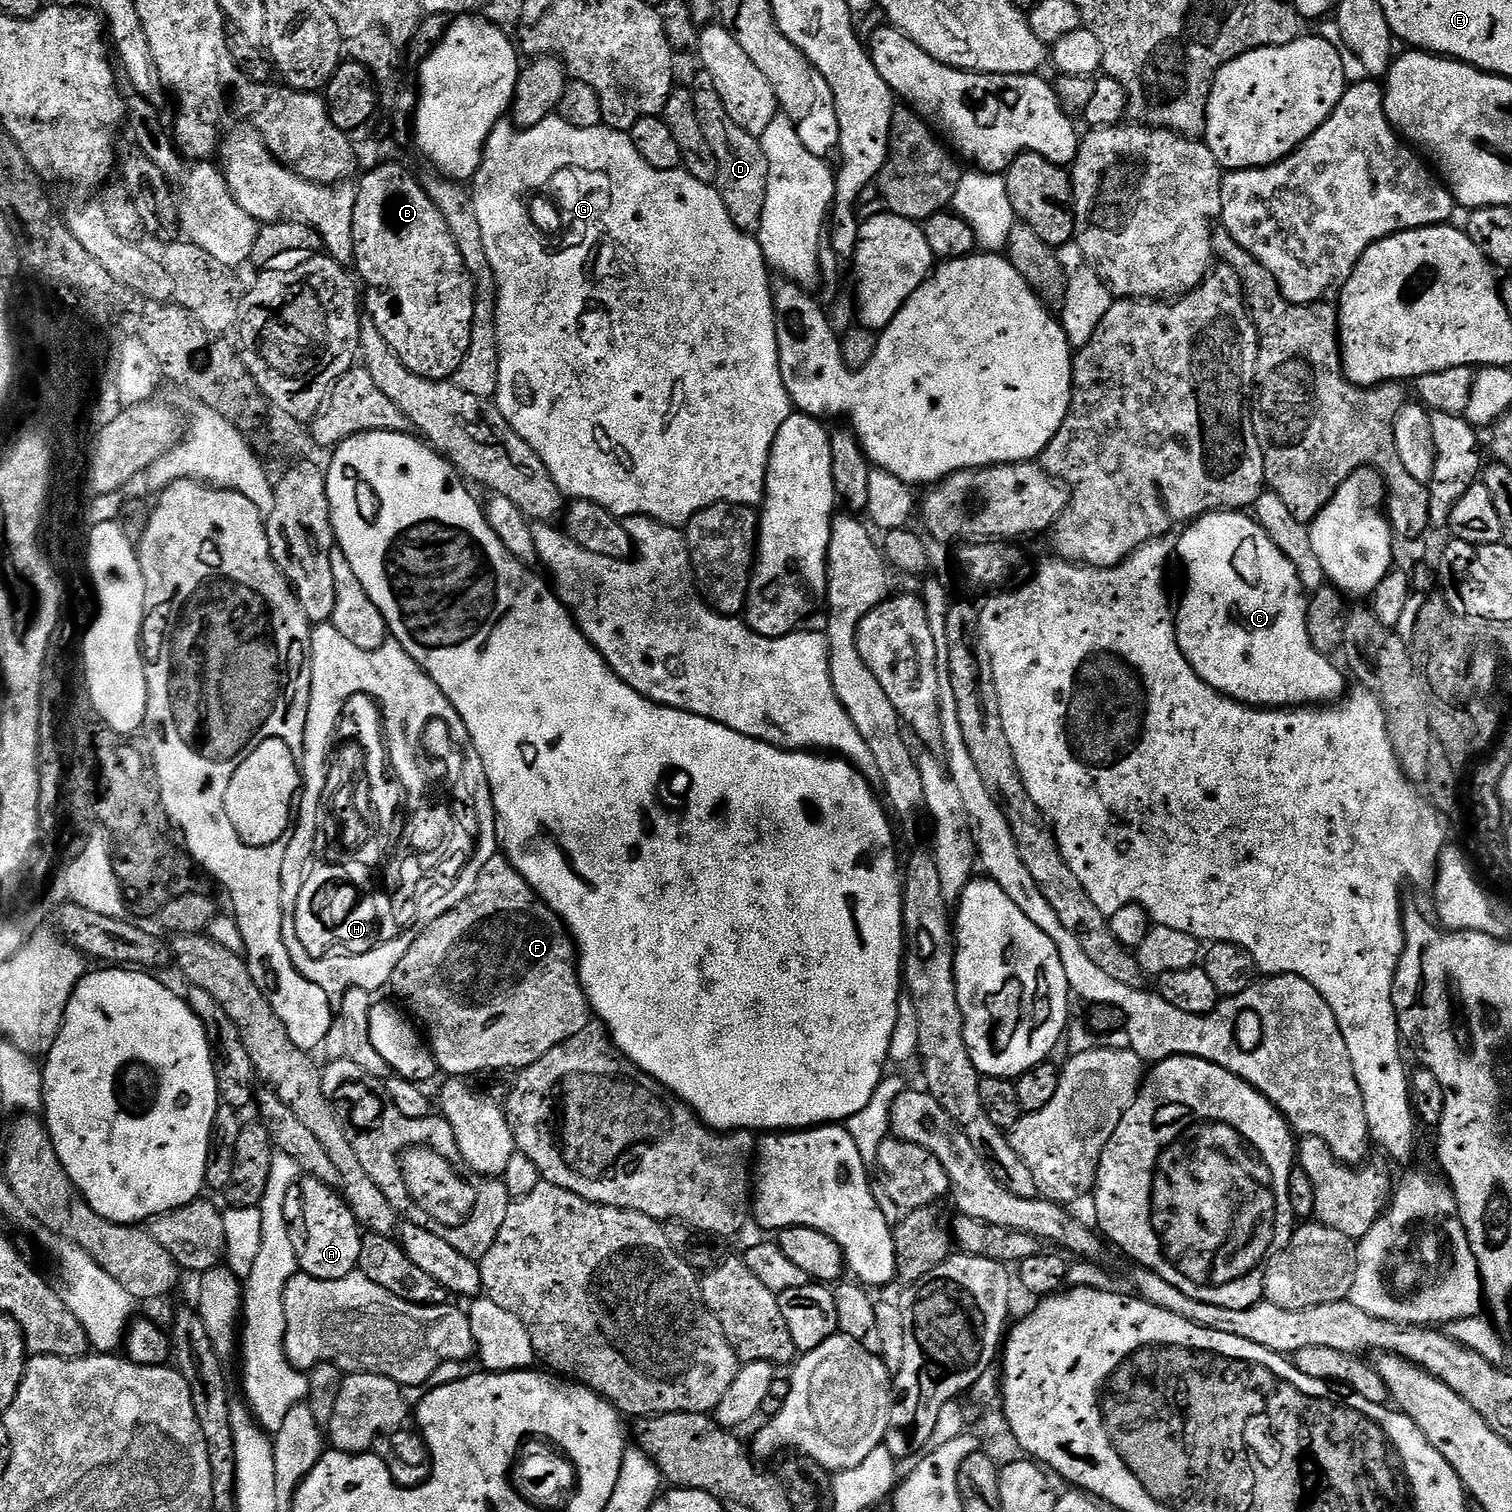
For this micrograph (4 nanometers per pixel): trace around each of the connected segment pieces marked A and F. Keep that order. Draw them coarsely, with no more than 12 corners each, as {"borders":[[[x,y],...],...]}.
{"borders":[[[311,1178],[299,1271],[319,1280],[357,1271],[364,1236],[337,1189]],[[493,854],[390,988],[448,1078],[590,1023],[560,916]]]}

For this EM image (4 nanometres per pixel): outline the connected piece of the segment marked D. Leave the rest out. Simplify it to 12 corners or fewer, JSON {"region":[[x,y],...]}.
{"region":[[714,78],[691,85],[734,226],[759,233],[768,185],[759,139],[726,114]]}

